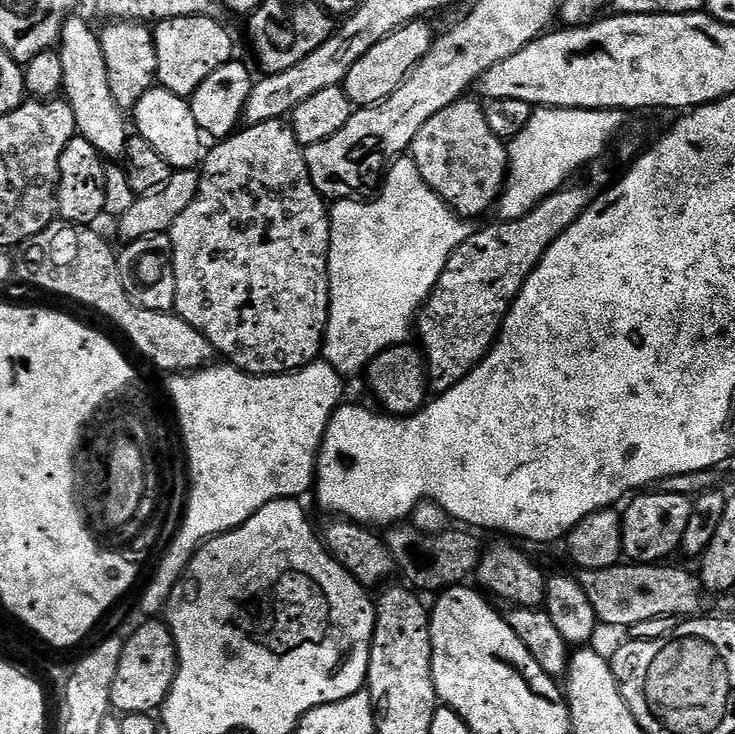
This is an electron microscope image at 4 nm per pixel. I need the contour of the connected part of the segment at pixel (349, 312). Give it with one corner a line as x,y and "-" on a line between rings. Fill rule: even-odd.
405,154
393,160
383,180
384,189
377,200
359,204
359,199
349,198
333,203
330,208
330,306
322,356
345,378
351,378
355,372
363,373
368,363
382,350
405,343
411,332
413,335
418,313
438,282
446,262
470,234
469,221
453,212
448,203
423,180
411,155

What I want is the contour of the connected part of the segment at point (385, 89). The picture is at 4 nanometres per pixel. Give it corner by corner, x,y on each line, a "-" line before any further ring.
421,18
412,21
405,28
399,28
394,34
382,38
382,42
378,42
378,46
374,46
366,54
362,54
362,58
358,58
358,62
354,62
354,66
350,66
350,74
346,74
342,87
356,108
373,108
375,104
389,100
394,94
394,90
398,90
398,86
402,86
406,77
416,69
418,62
422,62
422,58
426,58
434,39
434,31
432,32
428,23
427,19

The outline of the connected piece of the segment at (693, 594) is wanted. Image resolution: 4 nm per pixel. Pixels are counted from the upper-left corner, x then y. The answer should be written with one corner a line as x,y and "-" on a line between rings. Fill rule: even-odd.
621,562
609,568
581,568
578,579
582,590
586,590
586,598
590,598
590,606
594,606
594,614
601,625
609,624
612,628
630,630
638,622
647,622
650,618
696,618
701,615
700,607
704,604
706,593
700,577
695,571
687,572
684,568
675,568
672,562
658,564
638,564

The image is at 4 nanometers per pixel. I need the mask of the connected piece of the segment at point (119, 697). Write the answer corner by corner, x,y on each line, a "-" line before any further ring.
148,618
124,640
124,649
118,659
118,670
110,690
111,707
120,714
155,713
163,705
176,677
180,659
176,657
176,643
167,623

